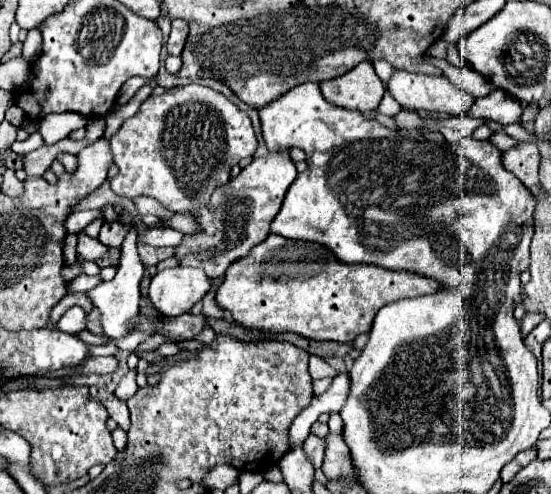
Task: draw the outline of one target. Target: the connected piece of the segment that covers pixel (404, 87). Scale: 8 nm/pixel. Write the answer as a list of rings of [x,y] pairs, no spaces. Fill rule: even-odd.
[[[396,71],[392,79],[386,83],[388,91],[392,97],[406,109],[414,109],[418,113],[428,113],[428,115],[464,115],[470,111],[474,105],[474,97],[454,85],[448,77],[432,77],[432,75],[414,75],[406,71]]]

